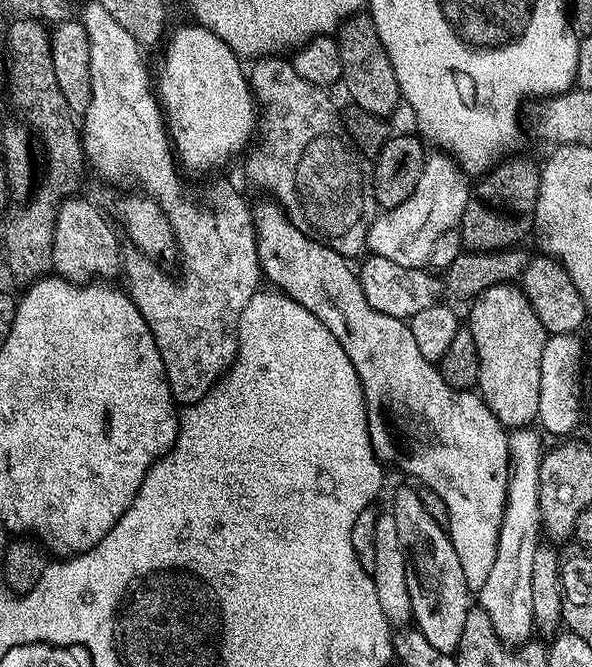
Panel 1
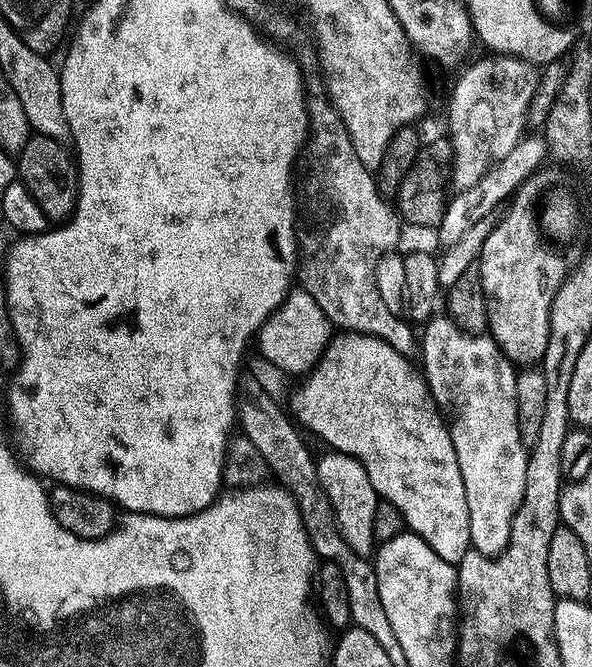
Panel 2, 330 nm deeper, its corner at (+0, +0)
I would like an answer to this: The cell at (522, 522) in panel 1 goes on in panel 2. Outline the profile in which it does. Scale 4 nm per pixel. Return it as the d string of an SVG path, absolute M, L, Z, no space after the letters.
M436 314L432 319L423 325L424 336L422 332L422 352L424 348L424 364L422 371L424 378L428 382L428 389L432 391L432 397L440 405L440 411L444 413L450 438L454 442L454 454L458 454L458 466L462 470L462 486L466 486L466 510L470 510L470 538L472 539L472 548L481 552L484 556L499 556L504 548L510 542L510 526L518 506L522 502L522 494L526 490L526 462L528 461L529 449L525 448L522 438L518 434L518 406L516 405L516 374L517 369L511 360L507 360L504 351L493 342L491 335L472 336L468 332L462 331L448 315Z

